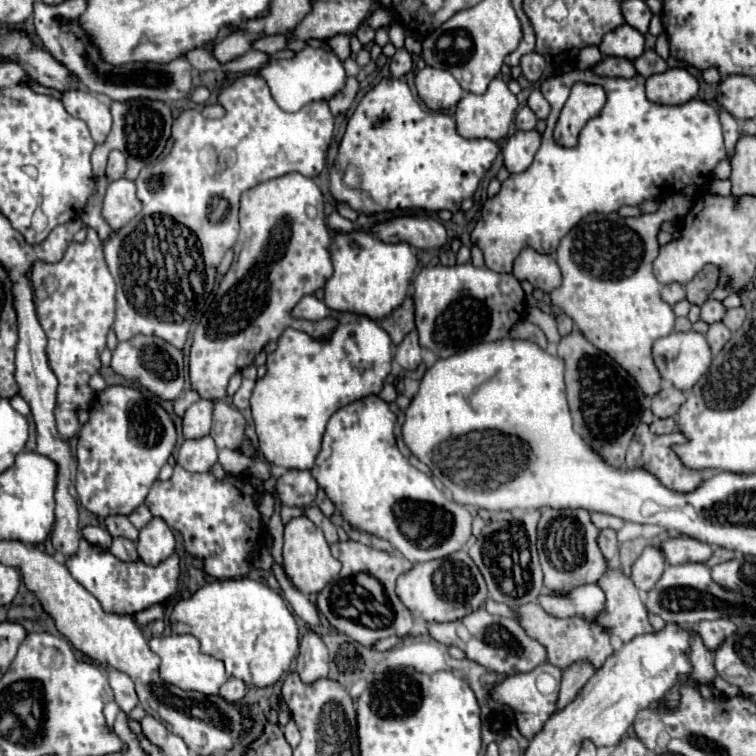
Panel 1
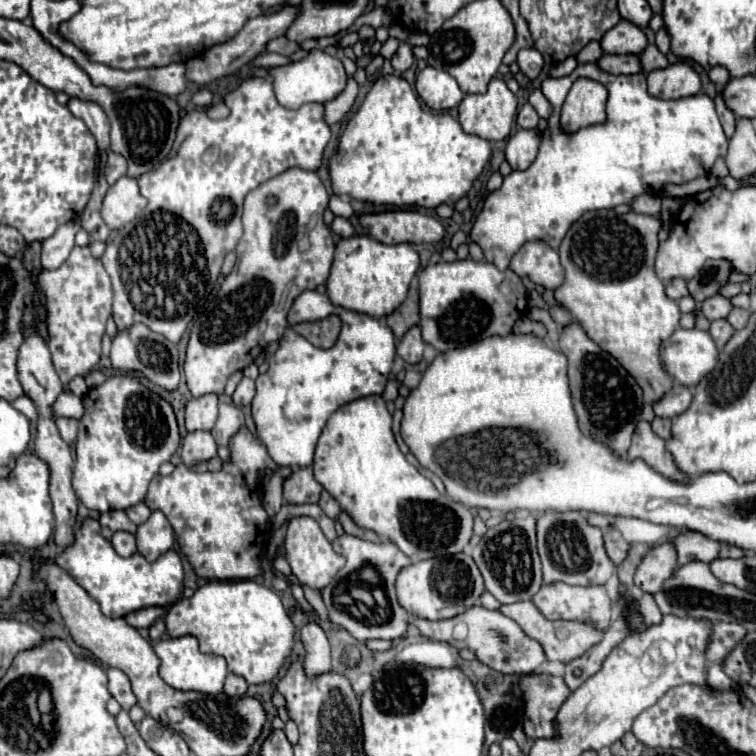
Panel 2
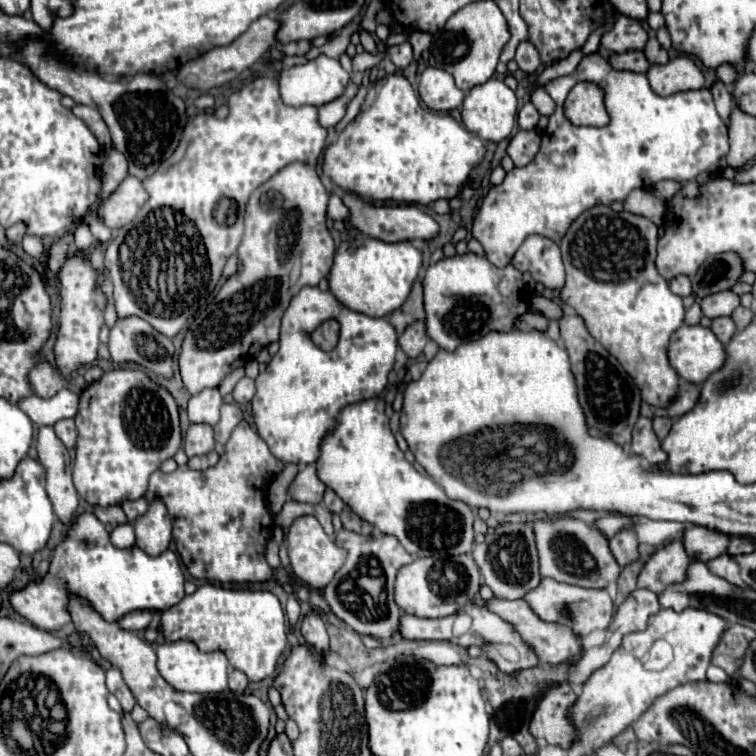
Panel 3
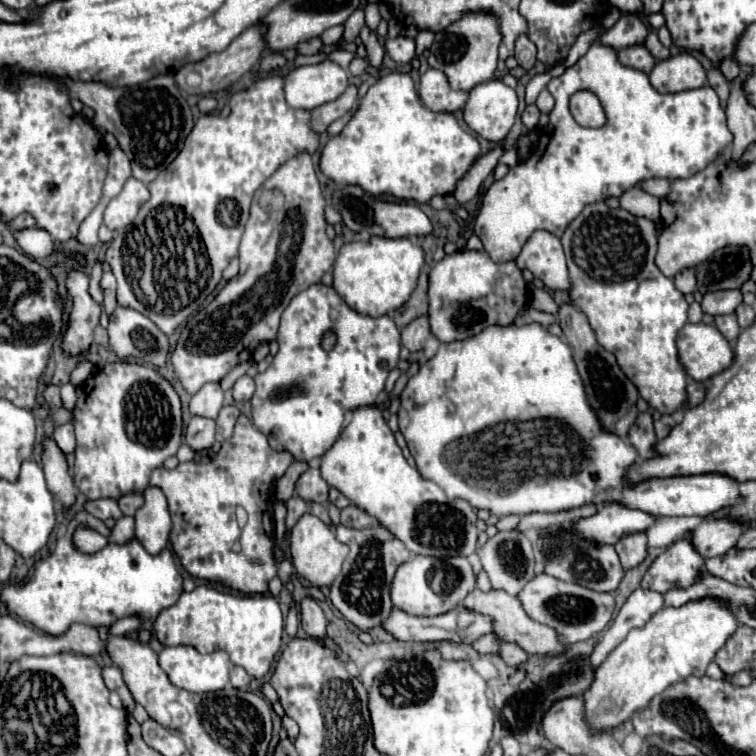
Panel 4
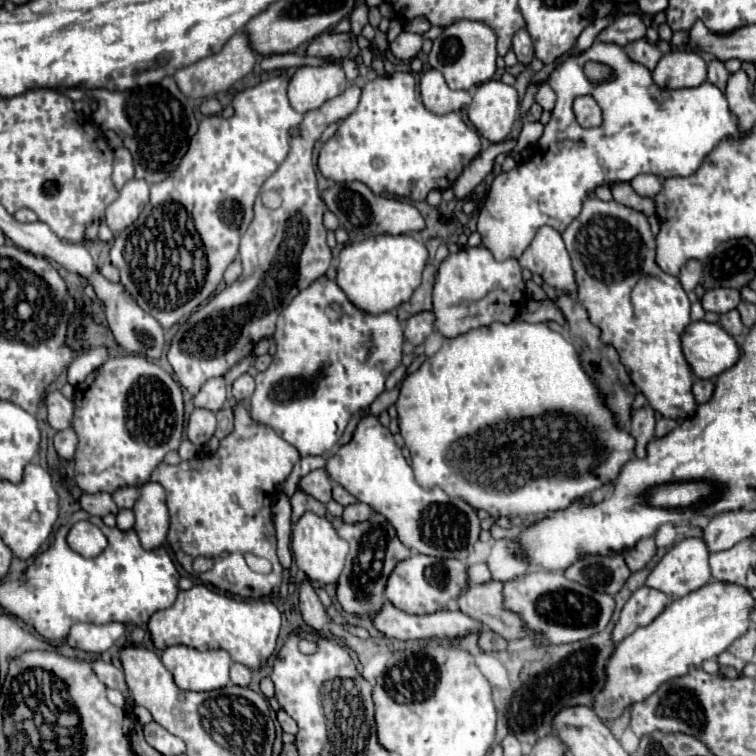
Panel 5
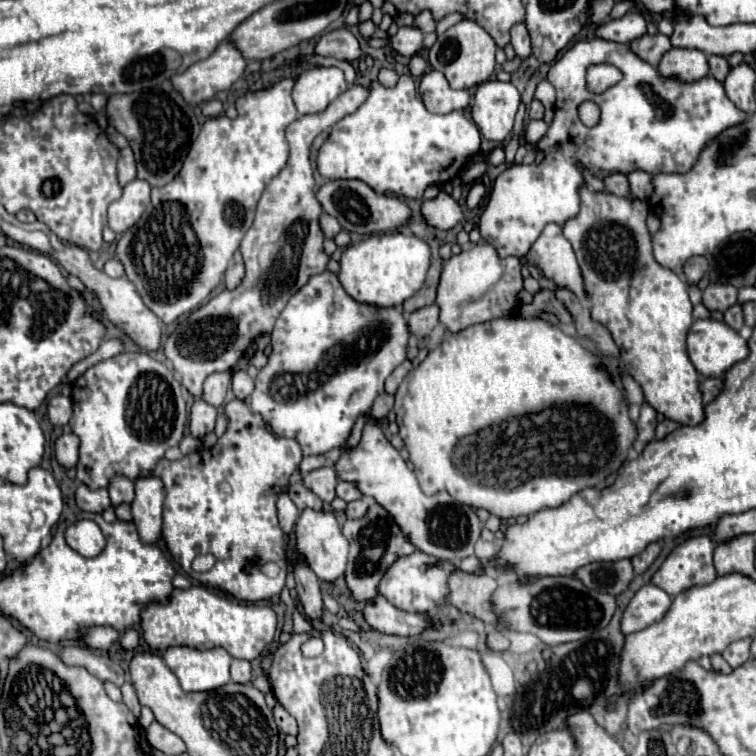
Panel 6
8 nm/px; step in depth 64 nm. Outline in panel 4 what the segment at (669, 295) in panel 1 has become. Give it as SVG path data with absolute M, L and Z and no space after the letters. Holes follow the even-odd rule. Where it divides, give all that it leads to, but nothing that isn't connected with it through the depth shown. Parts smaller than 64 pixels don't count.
M684 268L684 272L680 272L674 278L674 284L682 294L694 292L694 288L696 288L696 270L694 268Z

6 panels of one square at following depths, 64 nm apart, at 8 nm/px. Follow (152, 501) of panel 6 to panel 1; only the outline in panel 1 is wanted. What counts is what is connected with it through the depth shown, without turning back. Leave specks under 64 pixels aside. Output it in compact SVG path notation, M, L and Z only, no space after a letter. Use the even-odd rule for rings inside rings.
M154 516L140 530L140 536L138 536L138 556L146 564L156 566L162 560L166 560L168 556L172 556L172 552L174 552L174 534L172 534L170 526L164 520Z

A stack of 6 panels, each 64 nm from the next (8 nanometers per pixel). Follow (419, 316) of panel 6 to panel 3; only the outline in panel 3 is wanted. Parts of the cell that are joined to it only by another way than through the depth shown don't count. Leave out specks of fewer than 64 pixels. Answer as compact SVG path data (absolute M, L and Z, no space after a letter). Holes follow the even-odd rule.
M422 320L410 324L398 338L398 344L400 348L410 356L410 358L416 358L422 354L426 342L428 342L428 334L426 334L426 324Z

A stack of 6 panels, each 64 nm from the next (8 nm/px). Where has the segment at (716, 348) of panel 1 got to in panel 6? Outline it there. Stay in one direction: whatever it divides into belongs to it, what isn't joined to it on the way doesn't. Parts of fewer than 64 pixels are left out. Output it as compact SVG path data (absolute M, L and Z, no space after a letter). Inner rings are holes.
M734 304L724 312L724 322L732 326L734 330L740 330L744 326L744 314L742 314L742 304Z

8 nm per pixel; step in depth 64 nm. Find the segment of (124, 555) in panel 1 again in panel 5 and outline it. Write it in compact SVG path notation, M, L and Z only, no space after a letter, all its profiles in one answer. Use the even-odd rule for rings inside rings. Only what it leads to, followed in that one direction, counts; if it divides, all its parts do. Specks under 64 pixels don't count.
M120 510L116 514L116 518L118 518L118 528L120 530L130 530L134 526L134 512L132 510Z

